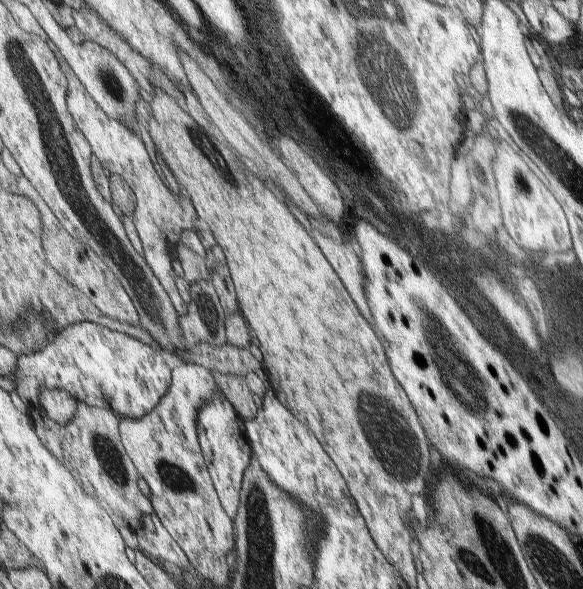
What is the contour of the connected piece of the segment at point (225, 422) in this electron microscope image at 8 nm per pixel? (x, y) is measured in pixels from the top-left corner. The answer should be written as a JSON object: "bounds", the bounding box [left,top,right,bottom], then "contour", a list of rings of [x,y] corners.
{"bounds":[199,396,253,518],"contour":[[[221,396],[211,398],[211,404],[202,410],[199,419],[200,441],[206,454],[210,474],[223,506],[230,513],[230,517],[235,518],[239,512],[243,475],[249,466],[250,458],[253,456],[253,450],[246,438],[245,420],[237,414],[229,400],[221,398]]]}

